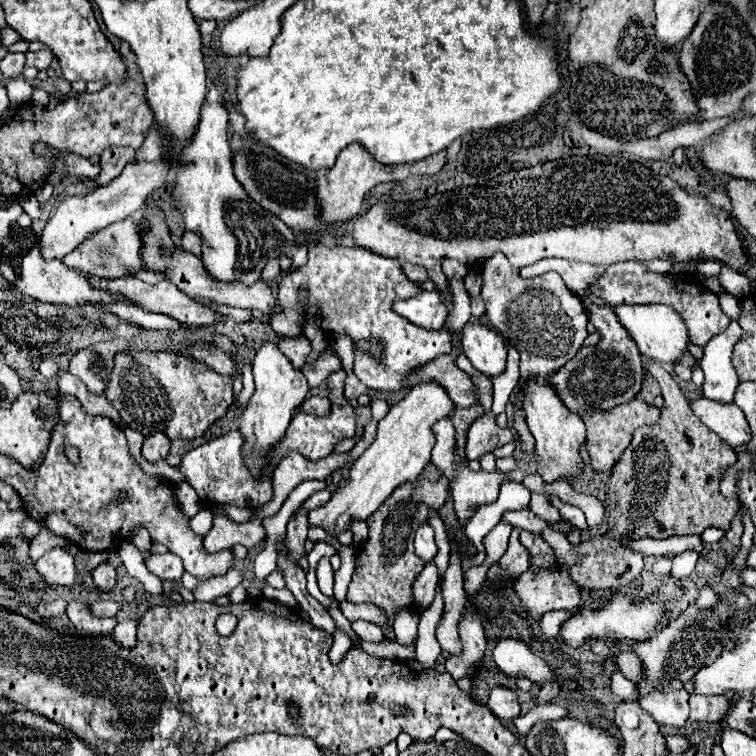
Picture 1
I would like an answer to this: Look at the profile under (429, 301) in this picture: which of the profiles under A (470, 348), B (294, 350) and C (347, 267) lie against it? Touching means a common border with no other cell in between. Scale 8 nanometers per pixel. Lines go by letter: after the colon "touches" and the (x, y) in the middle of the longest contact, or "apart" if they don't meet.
A: apart
B: apart
C: touches (408, 318)

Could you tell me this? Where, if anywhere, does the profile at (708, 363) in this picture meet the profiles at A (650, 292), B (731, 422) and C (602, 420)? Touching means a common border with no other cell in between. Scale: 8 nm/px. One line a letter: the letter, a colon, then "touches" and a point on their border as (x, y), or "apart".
A: touches (717, 334)
B: touches (715, 400)
C: apart

